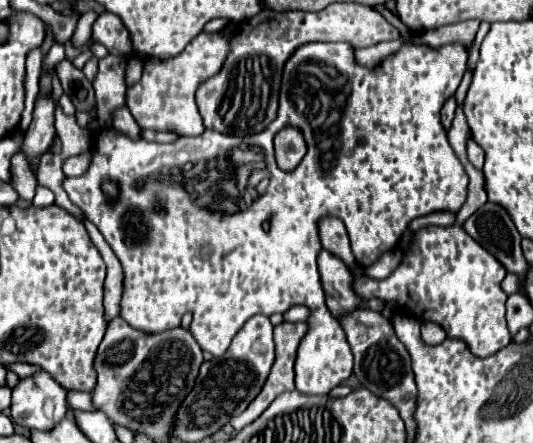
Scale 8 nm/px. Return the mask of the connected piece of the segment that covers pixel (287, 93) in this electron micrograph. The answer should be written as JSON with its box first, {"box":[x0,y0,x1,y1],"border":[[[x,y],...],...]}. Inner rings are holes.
{"box":[63,42,469,394],"border":[[[329,42],[325,48],[317,48],[317,52],[315,48],[305,48],[305,54],[299,58],[303,58],[307,64],[297,66],[297,72],[295,66],[293,70],[287,66],[281,84],[277,118],[261,134],[241,138],[241,144],[259,148],[263,152],[265,168],[269,172],[269,186],[263,194],[253,192],[253,188],[247,188],[243,192],[225,192],[225,188],[223,192],[217,190],[217,186],[221,188],[221,180],[227,178],[221,176],[221,168],[213,158],[229,158],[229,168],[235,168],[235,174],[243,162],[247,166],[247,162],[253,160],[243,158],[247,152],[239,148],[239,138],[225,136],[215,130],[205,130],[195,138],[181,136],[175,142],[157,144],[147,140],[133,140],[115,128],[99,128],[93,134],[91,164],[87,172],[77,178],[65,178],[63,188],[69,194],[71,202],[83,210],[85,218],[99,228],[123,266],[125,278],[119,316],[127,324],[143,332],[161,332],[179,326],[181,316],[185,312],[193,312],[191,334],[199,346],[213,356],[223,356],[233,336],[251,316],[271,316],[275,312],[283,314],[291,306],[303,304],[311,310],[311,316],[307,320],[309,332],[297,349],[295,386],[305,394],[329,394],[335,386],[351,376],[353,354],[345,340],[343,328],[337,320],[333,320],[331,312],[325,306],[325,294],[319,284],[321,280],[315,262],[321,250],[317,238],[317,220],[321,216],[341,218],[347,228],[357,264],[371,266],[383,252],[393,250],[399,244],[401,234],[407,230],[407,224],[411,220],[432,212],[459,212],[467,198],[469,180],[447,142],[447,134],[441,126],[441,106],[455,94],[465,74],[467,52],[465,48],[459,48],[459,44],[449,44],[449,48],[403,44],[399,52],[387,56],[377,68],[369,70],[361,68],[355,62],[351,44]],[[305,104],[325,104],[325,108],[321,108],[321,112],[309,112]],[[283,126],[299,128],[307,142],[307,154],[301,160],[301,166],[297,166],[293,172],[279,170],[273,156],[273,136]],[[187,164],[191,170],[185,170],[183,174],[183,168]],[[185,176],[191,178],[195,190],[187,188],[189,184],[185,182]],[[103,180],[115,180],[119,184],[121,196],[117,200],[103,196],[99,188]],[[263,222],[269,222],[267,232],[263,230]]]}

